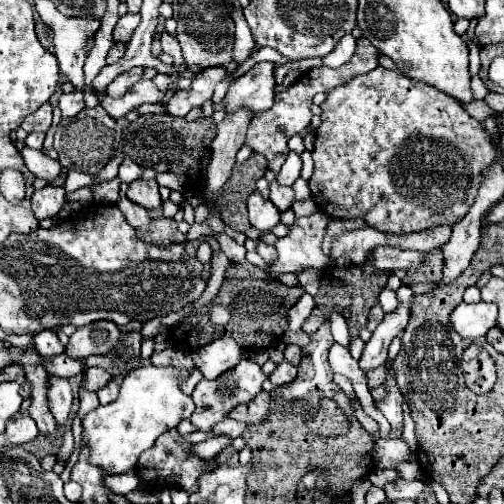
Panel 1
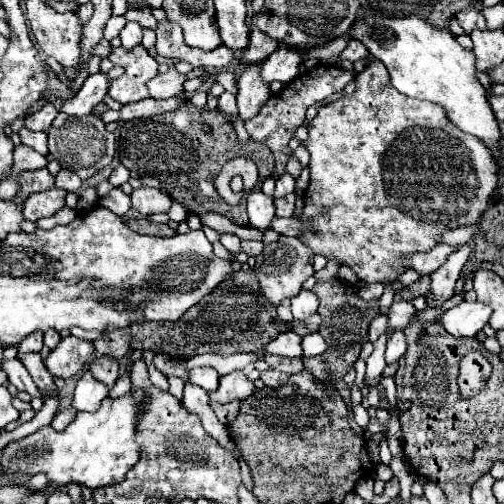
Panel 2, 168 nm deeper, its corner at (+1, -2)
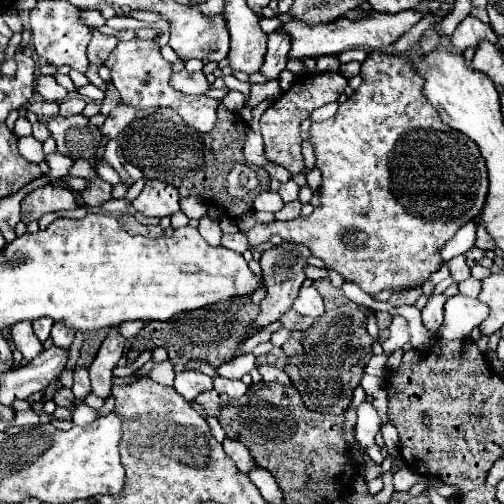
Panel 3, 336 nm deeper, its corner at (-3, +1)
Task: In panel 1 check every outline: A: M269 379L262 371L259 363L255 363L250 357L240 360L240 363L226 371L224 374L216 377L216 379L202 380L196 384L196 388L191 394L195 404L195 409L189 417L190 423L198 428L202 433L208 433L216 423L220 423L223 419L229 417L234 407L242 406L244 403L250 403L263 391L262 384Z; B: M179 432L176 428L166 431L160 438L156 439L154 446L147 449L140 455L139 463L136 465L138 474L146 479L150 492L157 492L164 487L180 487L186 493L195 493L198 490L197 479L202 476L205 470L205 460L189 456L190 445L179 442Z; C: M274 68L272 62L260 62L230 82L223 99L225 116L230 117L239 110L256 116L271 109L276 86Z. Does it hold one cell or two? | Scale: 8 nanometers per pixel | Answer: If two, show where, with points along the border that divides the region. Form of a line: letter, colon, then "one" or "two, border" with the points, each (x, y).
A: one
B: one
C: one

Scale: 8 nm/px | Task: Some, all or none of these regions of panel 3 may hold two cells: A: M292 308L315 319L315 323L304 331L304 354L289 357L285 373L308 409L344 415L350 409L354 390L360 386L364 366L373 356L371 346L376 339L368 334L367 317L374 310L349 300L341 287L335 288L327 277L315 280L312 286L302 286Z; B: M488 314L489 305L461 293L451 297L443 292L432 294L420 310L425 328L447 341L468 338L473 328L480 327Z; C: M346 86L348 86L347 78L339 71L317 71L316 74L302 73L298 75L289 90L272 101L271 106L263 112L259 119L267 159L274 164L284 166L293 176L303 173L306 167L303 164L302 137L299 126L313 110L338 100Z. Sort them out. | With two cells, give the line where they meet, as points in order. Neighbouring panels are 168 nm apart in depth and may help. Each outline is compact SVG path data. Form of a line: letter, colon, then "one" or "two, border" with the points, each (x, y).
A: two, border (312, 286), (320, 294), (324, 307), (322, 313), (315, 319)
B: two, border (449, 296), (444, 303), (443, 319), (437, 333)
C: one

